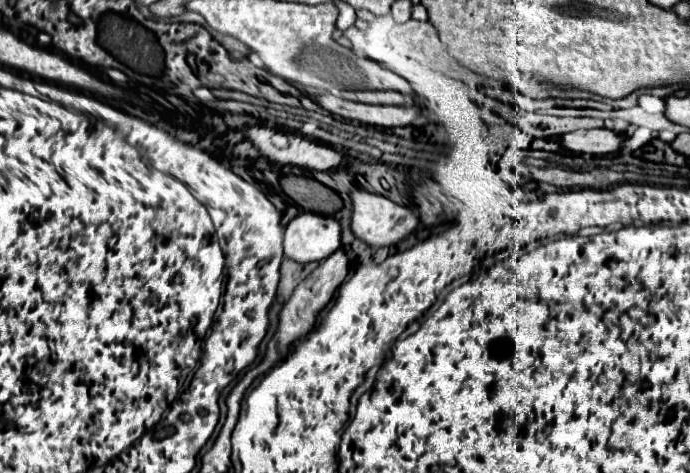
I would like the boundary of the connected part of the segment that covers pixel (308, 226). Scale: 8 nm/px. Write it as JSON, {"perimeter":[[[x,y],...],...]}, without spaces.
{"perimeter":[[[301,212],[285,226],[285,256],[295,262],[323,260],[339,246],[341,226],[331,216]]]}

